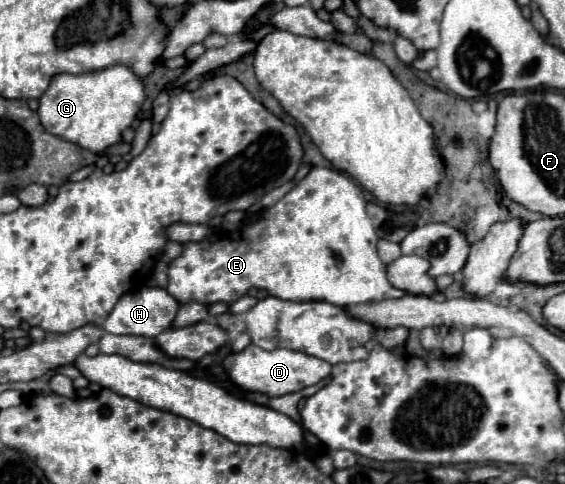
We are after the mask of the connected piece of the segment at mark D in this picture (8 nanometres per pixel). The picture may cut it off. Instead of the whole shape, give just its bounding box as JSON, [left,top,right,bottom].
[222,345,332,397]

